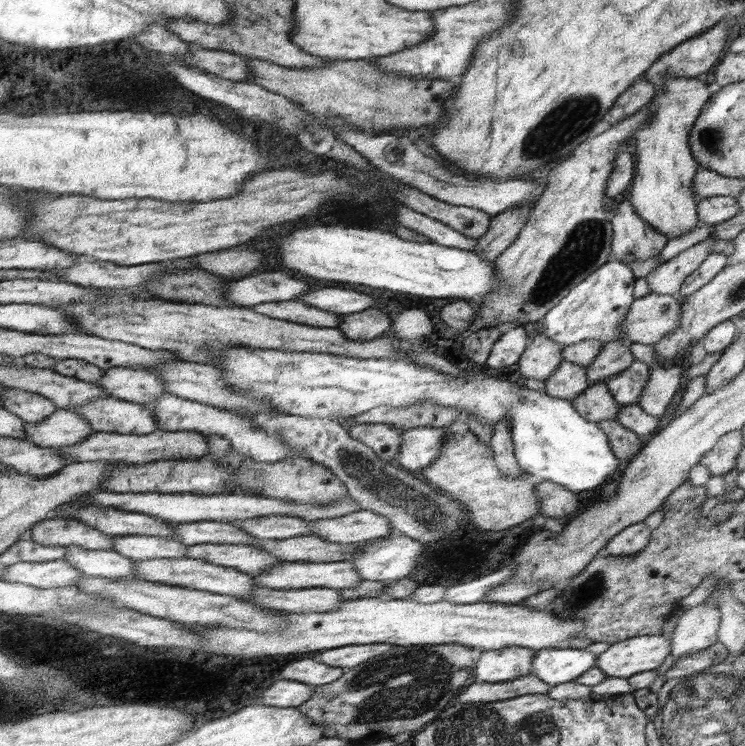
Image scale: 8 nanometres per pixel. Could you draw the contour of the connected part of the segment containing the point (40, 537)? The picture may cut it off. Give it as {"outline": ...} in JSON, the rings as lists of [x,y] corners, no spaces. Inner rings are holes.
{"outline":[[[66,517],[48,518],[34,526],[28,536],[44,546],[78,546],[85,549],[112,550],[112,535]]]}

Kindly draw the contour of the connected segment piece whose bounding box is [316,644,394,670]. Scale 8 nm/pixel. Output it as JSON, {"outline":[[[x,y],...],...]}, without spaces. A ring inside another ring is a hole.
{"outline":[[[358,644],[342,646],[342,648],[324,650],[316,658],[328,666],[346,670],[364,664],[366,660],[384,654],[384,652],[388,652],[388,650],[392,650],[393,648],[394,645],[392,644]]]}

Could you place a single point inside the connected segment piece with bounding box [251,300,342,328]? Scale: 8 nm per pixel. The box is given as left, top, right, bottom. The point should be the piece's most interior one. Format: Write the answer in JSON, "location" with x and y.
{"location":[299,312]}

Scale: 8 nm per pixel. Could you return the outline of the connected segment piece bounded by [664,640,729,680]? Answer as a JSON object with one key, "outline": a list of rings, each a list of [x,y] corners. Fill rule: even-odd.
{"outline":[[[718,640],[712,646],[708,646],[706,650],[698,652],[698,654],[692,654],[692,656],[674,661],[675,664],[665,673],[664,678],[667,680],[699,674],[721,664],[728,655],[729,649]]]}

